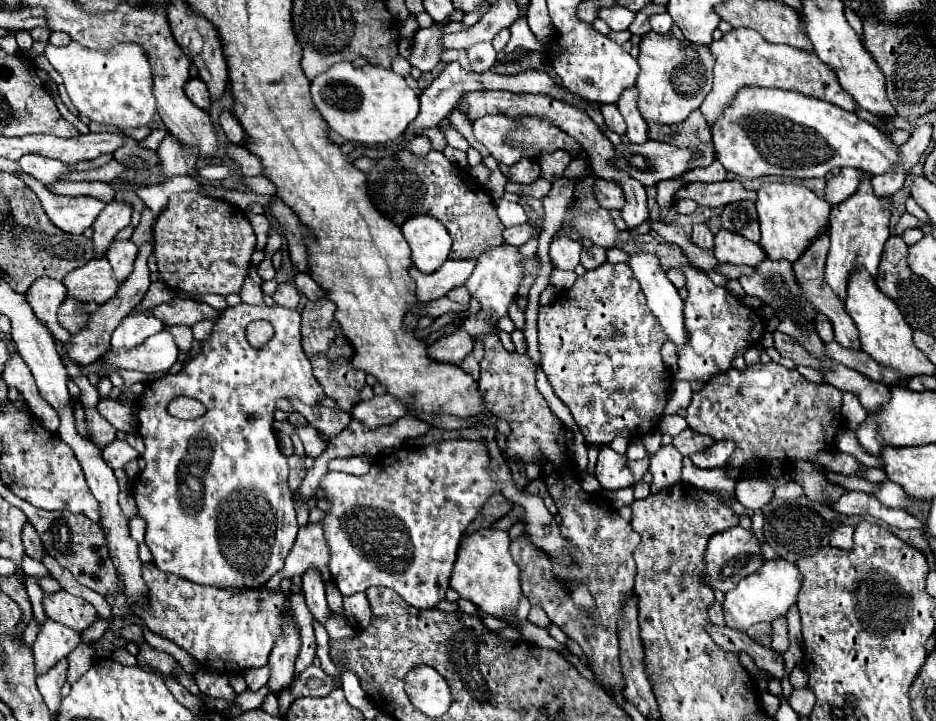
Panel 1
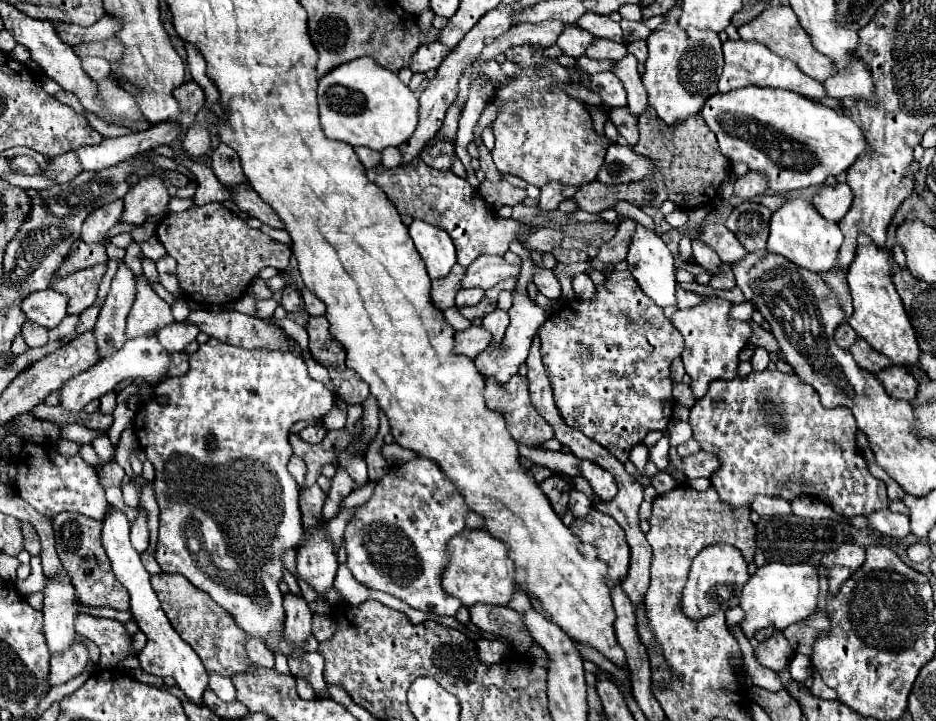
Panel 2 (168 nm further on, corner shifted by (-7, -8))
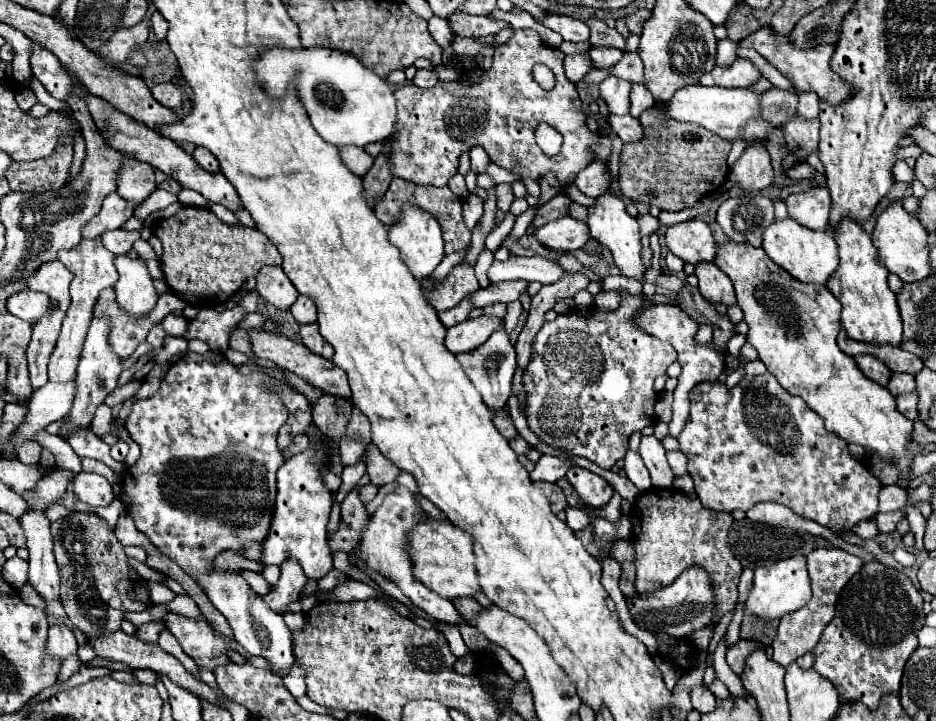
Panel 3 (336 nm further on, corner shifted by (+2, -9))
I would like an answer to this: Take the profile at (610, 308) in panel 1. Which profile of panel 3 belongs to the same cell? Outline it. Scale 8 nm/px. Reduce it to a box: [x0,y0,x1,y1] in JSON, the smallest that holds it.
[524,294,676,470]

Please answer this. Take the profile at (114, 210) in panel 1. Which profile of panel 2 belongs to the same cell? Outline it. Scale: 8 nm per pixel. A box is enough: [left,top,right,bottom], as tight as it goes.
[119,175,169,225]

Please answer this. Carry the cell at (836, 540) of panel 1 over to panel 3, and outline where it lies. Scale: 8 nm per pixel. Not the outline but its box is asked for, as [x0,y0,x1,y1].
[772,548,864,666]

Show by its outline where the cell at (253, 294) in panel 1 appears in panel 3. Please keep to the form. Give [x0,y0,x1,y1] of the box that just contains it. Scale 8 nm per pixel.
[177,188,209,207]

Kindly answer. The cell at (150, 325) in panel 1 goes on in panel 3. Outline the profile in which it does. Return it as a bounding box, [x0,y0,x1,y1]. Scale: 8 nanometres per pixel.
[114,256,158,316]

